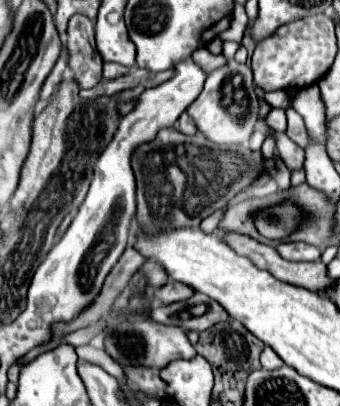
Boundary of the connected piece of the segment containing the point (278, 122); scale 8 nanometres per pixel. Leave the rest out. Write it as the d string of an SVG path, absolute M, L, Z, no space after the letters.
M274 108L274 110L268 114L266 122L268 122L270 128L274 128L274 130L278 130L278 132L286 132L286 114L284 114L282 108Z

